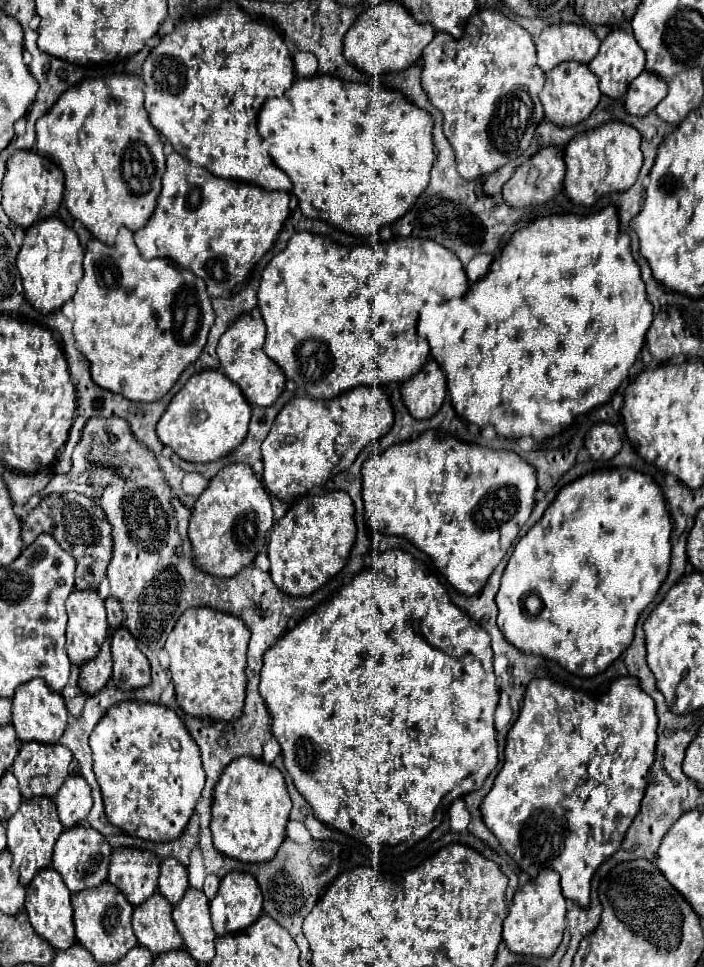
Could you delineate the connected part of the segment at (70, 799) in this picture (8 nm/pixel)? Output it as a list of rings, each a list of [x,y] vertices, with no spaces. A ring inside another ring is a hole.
[[[70,774],[58,794],[54,796],[54,804],[58,808],[58,816],[64,828],[72,828],[84,822],[92,808],[88,782],[80,774]]]

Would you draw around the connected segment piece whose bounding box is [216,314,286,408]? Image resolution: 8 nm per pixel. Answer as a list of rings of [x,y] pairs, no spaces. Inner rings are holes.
[[[242,314],[222,334],[216,352],[220,358],[220,370],[226,374],[226,378],[230,378],[236,386],[240,386],[242,394],[250,404],[266,408],[266,406],[272,406],[276,398],[282,394],[286,378],[284,378],[284,372],[280,372],[280,368],[272,364],[272,360],[268,360],[268,356],[264,354],[262,350],[264,336],[266,336],[266,324],[262,320],[254,320],[250,314]]]

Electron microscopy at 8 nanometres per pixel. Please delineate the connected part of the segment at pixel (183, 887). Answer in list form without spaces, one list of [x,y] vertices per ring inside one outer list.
[[[166,858],[160,864],[160,878],[158,878],[160,894],[174,906],[182,900],[188,890],[188,870],[176,858]]]

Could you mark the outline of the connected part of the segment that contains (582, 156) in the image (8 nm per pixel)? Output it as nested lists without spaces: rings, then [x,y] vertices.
[[[608,122],[600,128],[588,130],[572,138],[572,142],[564,148],[566,196],[578,206],[592,206],[604,194],[628,190],[636,182],[638,172],[642,168],[640,142],[640,132],[624,122]]]

